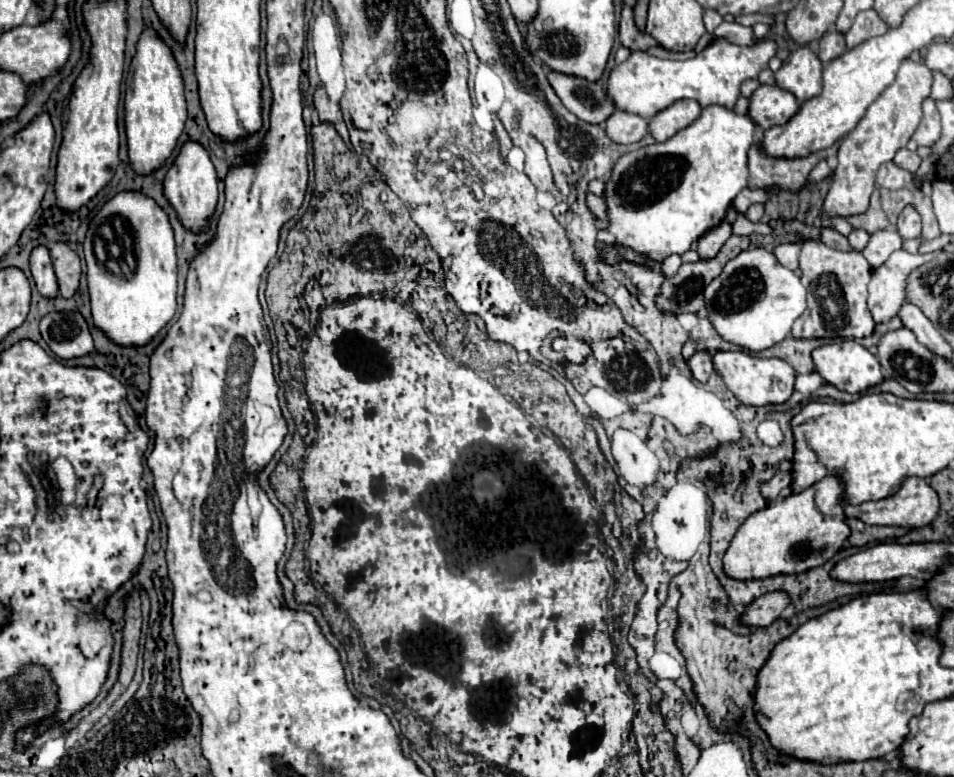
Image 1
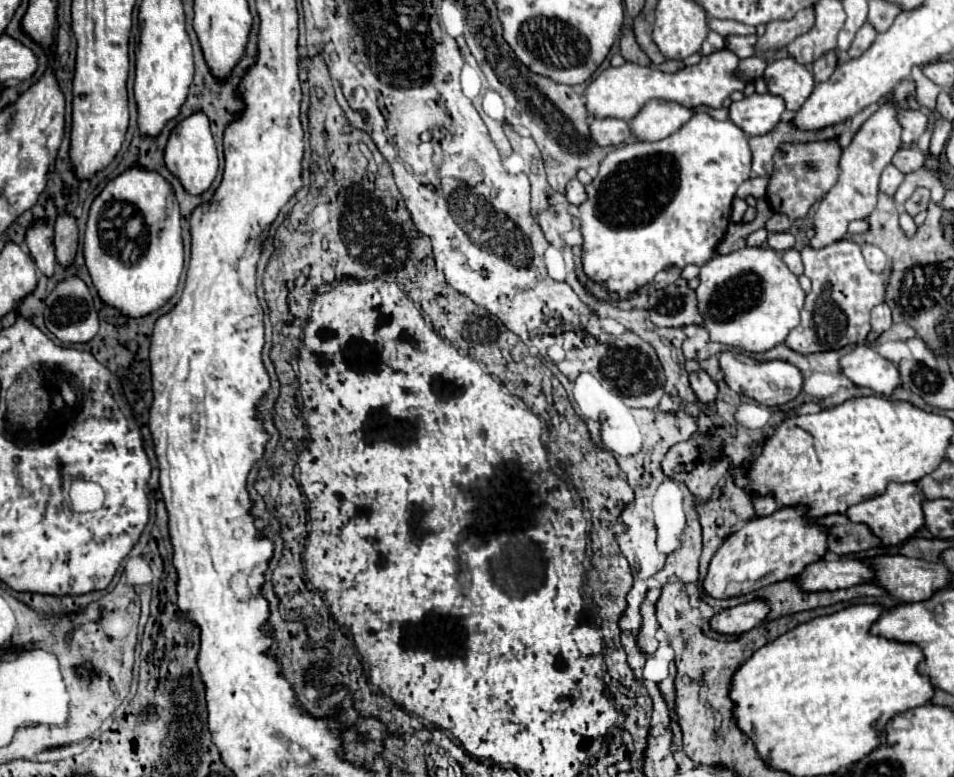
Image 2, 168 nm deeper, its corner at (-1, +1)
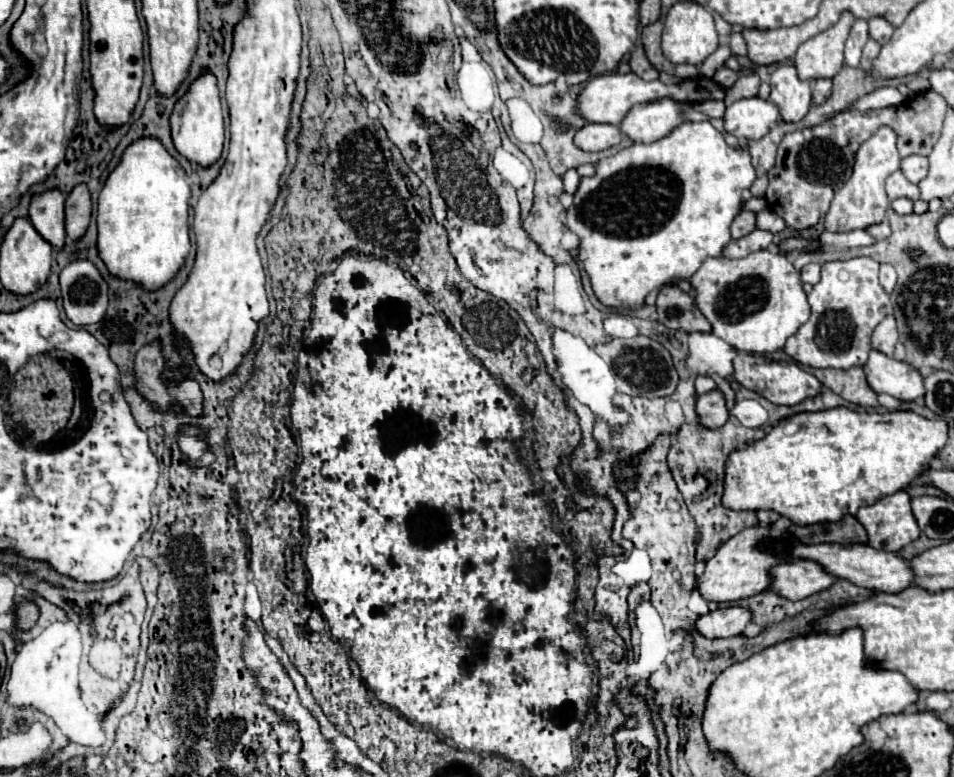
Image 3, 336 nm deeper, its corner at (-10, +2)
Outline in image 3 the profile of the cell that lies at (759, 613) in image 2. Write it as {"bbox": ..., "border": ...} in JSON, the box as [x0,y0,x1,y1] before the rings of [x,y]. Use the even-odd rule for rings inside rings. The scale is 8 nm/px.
{"bbox":[694,606,750,638],"border":[[[728,606],[698,616],[694,626],[706,638],[730,638],[744,632],[750,622],[750,614],[742,606]]]}

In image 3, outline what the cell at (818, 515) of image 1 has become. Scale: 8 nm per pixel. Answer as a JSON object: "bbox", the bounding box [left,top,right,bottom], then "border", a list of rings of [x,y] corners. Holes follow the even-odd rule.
{"bbox":[696,526,782,602],"border":[[[756,526],[756,528],[746,528],[728,542],[724,542],[716,550],[716,554],[706,560],[704,574],[696,580],[696,590],[702,594],[702,598],[708,602],[738,602],[766,590],[770,584],[768,570],[778,562],[782,562],[778,554],[766,552],[764,546],[760,544],[762,540],[768,538],[770,538],[768,528]]]}

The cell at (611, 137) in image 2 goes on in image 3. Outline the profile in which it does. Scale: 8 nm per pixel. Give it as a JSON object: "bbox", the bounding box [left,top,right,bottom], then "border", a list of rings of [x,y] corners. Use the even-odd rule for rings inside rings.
{"bbox":[574,124,622,152],"border":[[[584,124],[576,136],[574,144],[586,152],[602,152],[616,146],[622,140],[622,132],[612,124]]]}

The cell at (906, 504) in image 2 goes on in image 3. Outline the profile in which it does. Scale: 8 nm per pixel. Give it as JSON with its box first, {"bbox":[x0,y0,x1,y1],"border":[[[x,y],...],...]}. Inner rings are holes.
{"bbox":[856,490,920,552],"border":[[[904,490],[880,498],[876,504],[862,506],[856,518],[866,528],[868,546],[876,550],[898,552],[920,536],[910,508],[910,496]]]}

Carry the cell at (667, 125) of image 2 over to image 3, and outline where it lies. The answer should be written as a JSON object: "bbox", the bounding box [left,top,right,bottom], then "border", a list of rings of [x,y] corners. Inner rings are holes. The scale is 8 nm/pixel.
{"bbox":[620,98,684,144],"border":[[[662,98],[630,108],[624,122],[620,122],[620,130],[632,142],[648,144],[668,136],[682,122],[684,118],[678,104],[672,98]]]}

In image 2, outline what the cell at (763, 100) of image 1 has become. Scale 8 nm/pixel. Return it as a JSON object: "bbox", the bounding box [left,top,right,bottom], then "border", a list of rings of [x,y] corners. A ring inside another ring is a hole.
{"bbox":[729,93,785,135],"border":[[[755,93],[733,101],[729,107],[729,119],[737,123],[747,135],[765,135],[777,127],[781,113],[785,111],[785,101],[779,95]]]}

